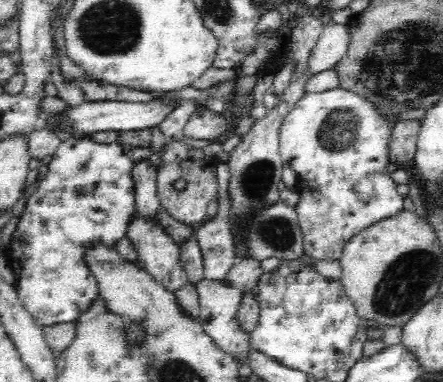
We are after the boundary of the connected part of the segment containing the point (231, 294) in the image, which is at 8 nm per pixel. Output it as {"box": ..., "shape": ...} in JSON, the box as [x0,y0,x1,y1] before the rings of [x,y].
{"box":[195,278,255,366],"shape":[[[202,278],[195,283],[198,295],[200,296],[200,323],[203,325],[204,331],[212,336],[212,339],[226,353],[229,353],[238,365],[250,366],[252,363],[252,355],[255,350],[252,344],[251,332],[244,330],[237,320],[237,311],[239,299],[242,293],[237,289],[225,287],[223,281],[211,281]]]}

